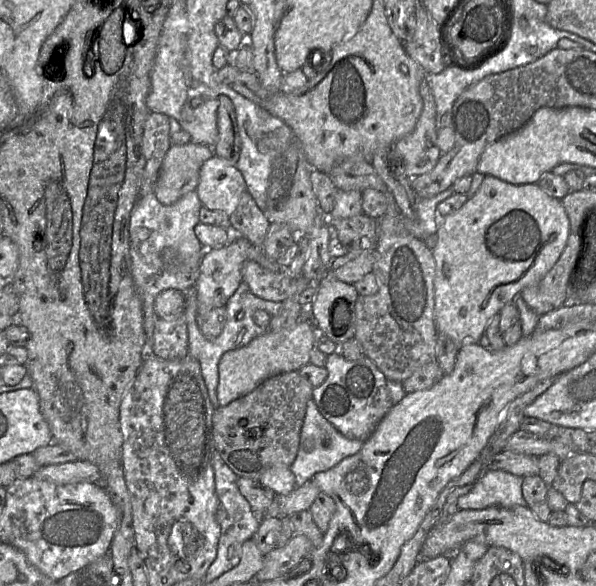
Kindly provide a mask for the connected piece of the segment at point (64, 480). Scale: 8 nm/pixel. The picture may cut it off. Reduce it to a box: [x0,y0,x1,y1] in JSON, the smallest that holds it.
[34,460,101,484]

